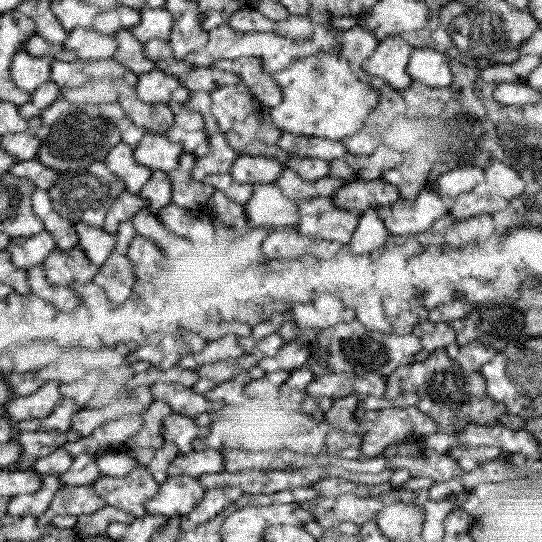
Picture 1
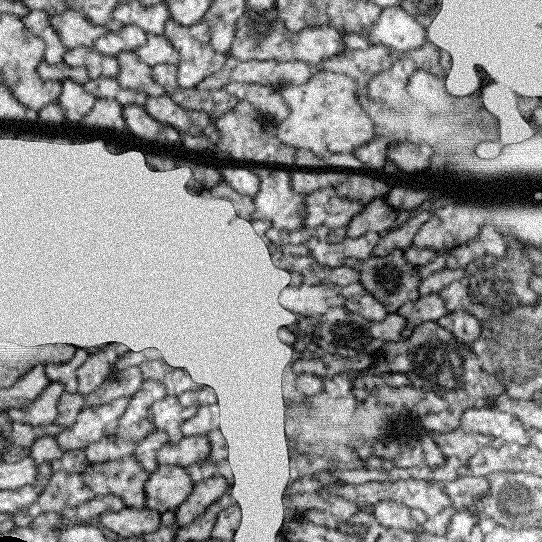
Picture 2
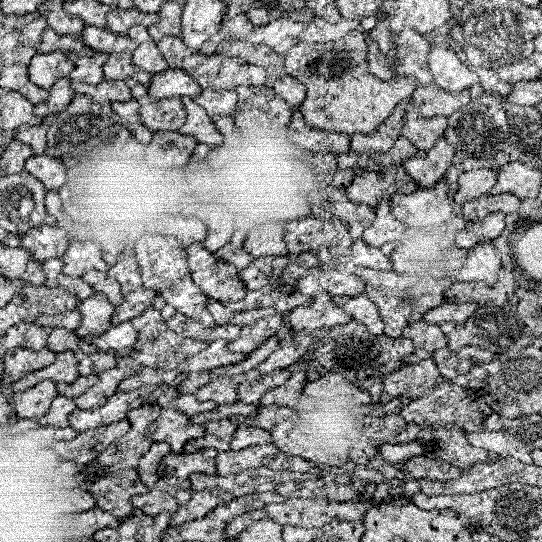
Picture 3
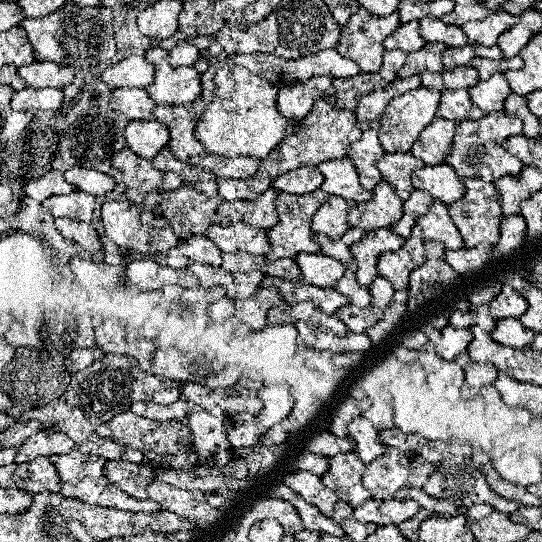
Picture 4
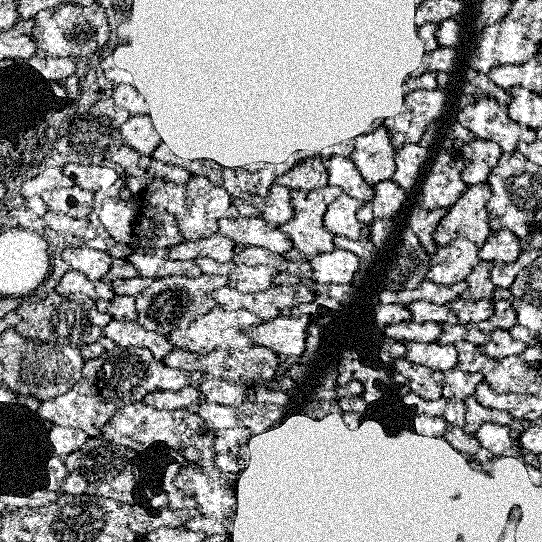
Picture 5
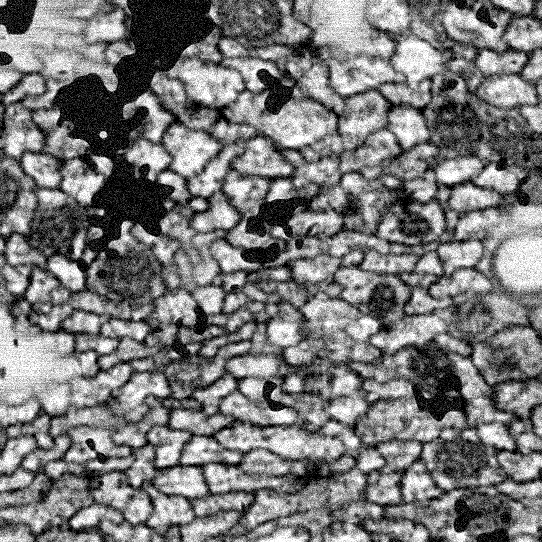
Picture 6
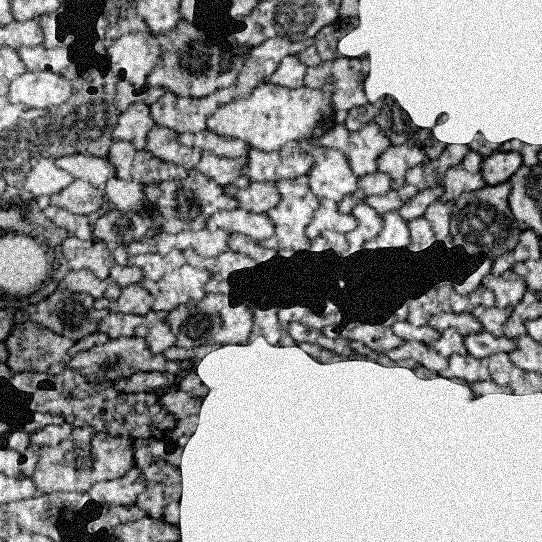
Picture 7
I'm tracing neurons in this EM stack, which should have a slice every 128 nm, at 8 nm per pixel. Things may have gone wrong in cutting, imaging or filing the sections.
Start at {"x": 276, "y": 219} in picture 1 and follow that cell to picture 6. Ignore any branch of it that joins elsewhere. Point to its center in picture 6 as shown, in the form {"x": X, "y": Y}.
{"x": 248, "y": 194}

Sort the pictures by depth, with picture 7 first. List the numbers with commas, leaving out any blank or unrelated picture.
7, 6, 5, 4, 2, 1, 3

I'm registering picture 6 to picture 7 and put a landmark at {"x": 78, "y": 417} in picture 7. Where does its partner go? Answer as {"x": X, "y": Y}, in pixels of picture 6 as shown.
{"x": 463, "y": 417}

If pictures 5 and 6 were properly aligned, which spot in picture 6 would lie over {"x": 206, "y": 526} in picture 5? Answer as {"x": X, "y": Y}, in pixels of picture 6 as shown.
{"x": 364, "y": 515}

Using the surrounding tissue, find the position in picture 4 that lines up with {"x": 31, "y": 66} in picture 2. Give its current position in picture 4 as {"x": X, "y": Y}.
{"x": 527, "y": 58}

